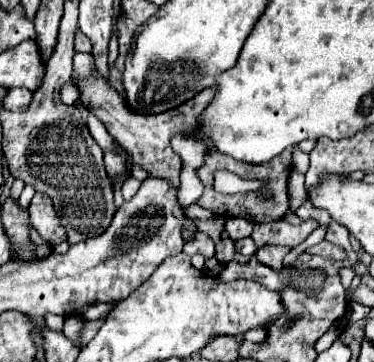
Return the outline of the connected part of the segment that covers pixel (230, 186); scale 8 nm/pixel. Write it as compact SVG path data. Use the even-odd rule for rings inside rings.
M215 171L215 181L213 187L215 191L223 193L223 195L235 195L235 193L249 193L249 191L259 191L265 185L265 181L249 181L249 179L241 179L239 175L231 173L231 171Z

